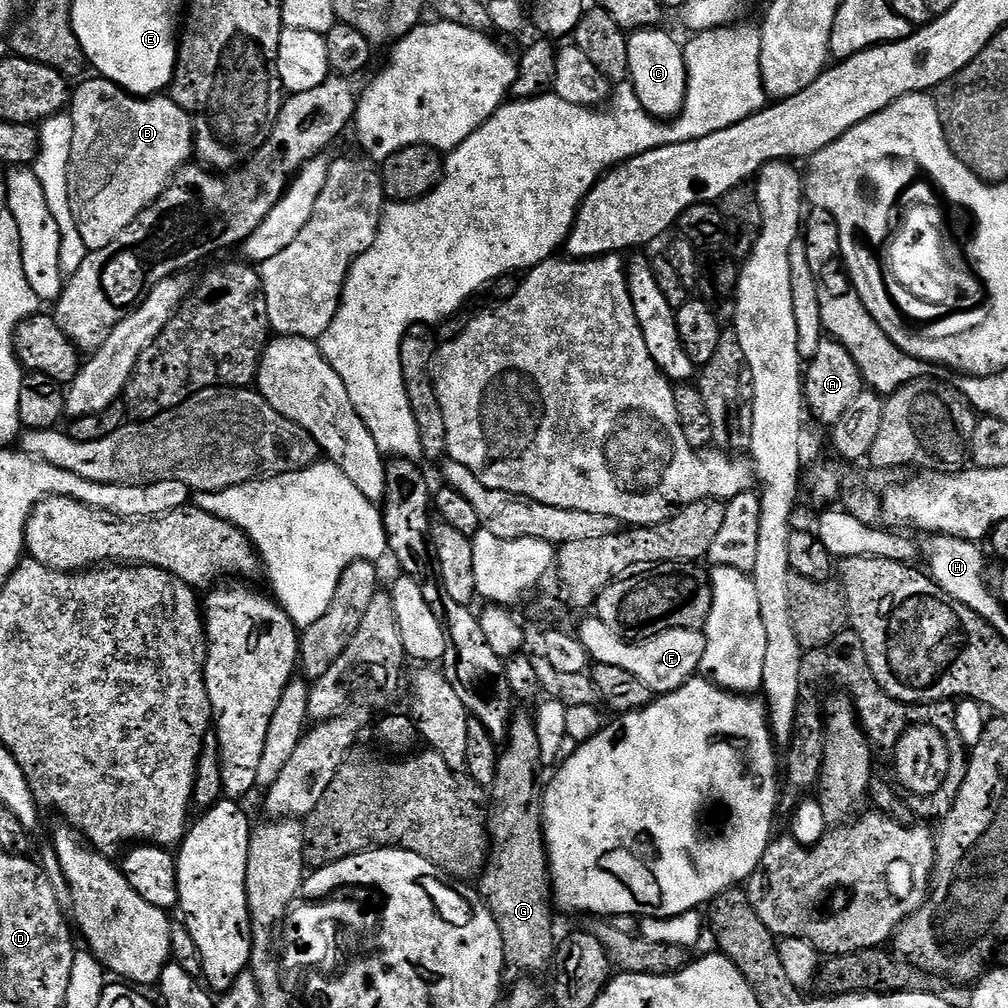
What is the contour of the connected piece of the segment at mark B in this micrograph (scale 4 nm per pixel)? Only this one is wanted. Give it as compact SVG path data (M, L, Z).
M84 78L70 96L70 115L74 122L74 142L68 163L68 197L78 234L89 252L110 246L138 214L142 214L168 189L173 176L189 163L194 148L192 120L167 95L137 98L103 78Z

